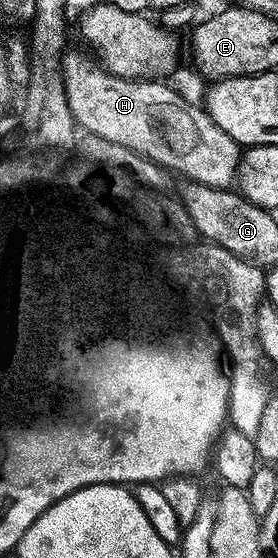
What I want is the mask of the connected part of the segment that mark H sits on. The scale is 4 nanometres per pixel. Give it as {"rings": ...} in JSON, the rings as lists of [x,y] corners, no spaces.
{"rings":[[[70,48],[61,55],[59,61],[68,108],[79,127],[94,128],[96,137],[111,139],[119,149],[130,151],[133,155],[145,156],[167,169],[180,170],[193,183],[224,189],[229,189],[235,183],[241,160],[241,145],[216,126],[201,105],[192,104],[161,79],[127,80],[109,73],[94,58],[93,60]]]}

